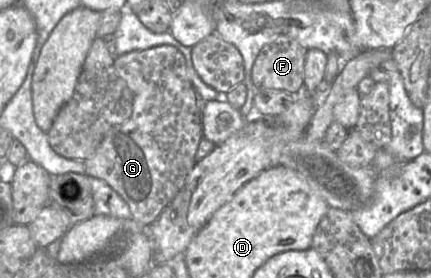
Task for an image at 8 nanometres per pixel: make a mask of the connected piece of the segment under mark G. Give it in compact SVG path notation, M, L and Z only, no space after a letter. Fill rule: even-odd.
M161 45L141 51L132 51L123 55L117 56L114 59L116 74L122 78L129 89L133 93L132 114L125 122L111 128L104 136L101 143L98 145L94 153L84 160L85 174L105 181L128 205L131 217L142 227L150 227L150 225L159 217L162 210L174 199L179 191L185 185L189 173L197 163L196 152L201 139L202 123L200 98L187 77L186 62L182 53L173 46Z

